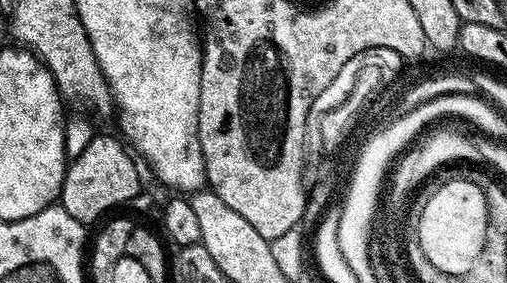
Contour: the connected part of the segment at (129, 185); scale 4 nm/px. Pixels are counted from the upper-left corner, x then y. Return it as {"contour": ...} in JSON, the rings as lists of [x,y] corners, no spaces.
{"contour":[[[99,133],[92,144],[88,144],[88,148],[84,148],[84,152],[80,152],[80,156],[76,156],[67,165],[60,205],[80,223],[91,224],[101,214],[106,216],[114,212],[109,210],[114,210],[117,206],[125,207],[140,191],[138,166],[134,163],[133,156],[125,150],[127,147],[123,139],[118,138],[109,138],[108,135]]]}

